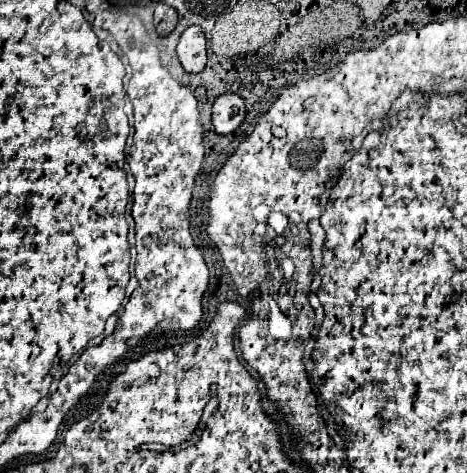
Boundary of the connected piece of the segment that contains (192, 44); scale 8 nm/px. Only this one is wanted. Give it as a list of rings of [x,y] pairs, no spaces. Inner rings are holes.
[[[189,26],[177,44],[177,58],[187,72],[201,72],[207,54],[205,54],[205,36],[199,26]]]

